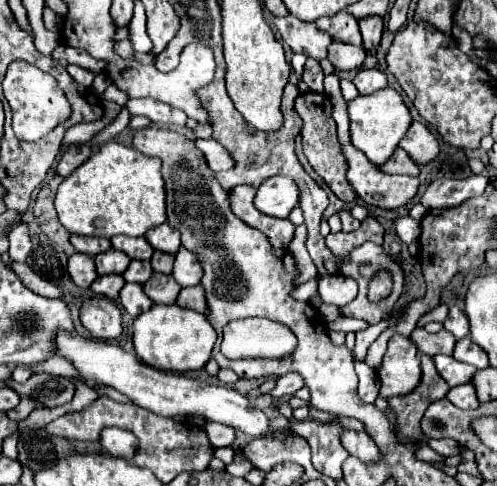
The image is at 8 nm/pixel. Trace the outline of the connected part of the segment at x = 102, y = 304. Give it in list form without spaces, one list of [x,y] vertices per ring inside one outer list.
[[[89,298],[81,306],[81,324],[99,340],[113,340],[121,334],[121,310],[109,298]]]

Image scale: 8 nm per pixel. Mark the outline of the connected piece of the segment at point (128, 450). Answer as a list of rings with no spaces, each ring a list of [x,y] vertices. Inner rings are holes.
[[[103,428],[101,446],[111,456],[131,460],[137,450],[137,438],[131,432],[121,430],[121,428]]]

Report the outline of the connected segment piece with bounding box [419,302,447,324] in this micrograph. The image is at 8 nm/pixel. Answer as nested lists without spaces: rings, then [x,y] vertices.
[[[439,304],[435,310],[429,310],[425,316],[421,316],[421,324],[427,324],[427,322],[443,322],[447,318],[447,304]]]

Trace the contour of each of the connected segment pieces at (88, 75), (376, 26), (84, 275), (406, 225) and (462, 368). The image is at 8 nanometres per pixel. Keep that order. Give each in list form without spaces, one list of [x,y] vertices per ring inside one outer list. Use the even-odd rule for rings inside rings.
[[[69,64],[69,66],[67,66],[67,72],[69,72],[71,78],[73,78],[75,82],[79,82],[81,86],[89,86],[89,80],[94,79],[93,72],[89,72],[89,70],[81,68],[81,66],[73,66],[73,64]]]
[[[371,16],[371,18],[361,18],[359,20],[361,26],[361,34],[363,34],[363,46],[375,48],[381,40],[381,32],[383,32],[383,18],[379,16]]]
[[[73,254],[69,258],[69,276],[79,288],[89,288],[89,284],[97,278],[97,270],[93,258],[87,254]]]
[[[403,216],[403,218],[397,218],[395,220],[395,230],[397,230],[397,236],[401,238],[401,242],[409,244],[413,240],[419,240],[419,234],[421,234],[421,224],[415,222],[411,216]]]
[[[437,354],[433,356],[435,368],[441,374],[441,378],[449,384],[449,386],[459,386],[459,384],[467,384],[471,382],[473,374],[477,372],[475,366],[467,366],[463,362],[457,362],[453,356],[445,356],[445,354]]]

